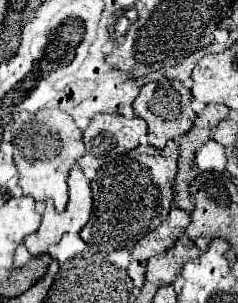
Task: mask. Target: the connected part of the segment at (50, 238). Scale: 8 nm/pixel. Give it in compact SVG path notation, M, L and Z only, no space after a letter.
M73 167L69 173L69 205L63 213L55 213L53 205L49 205L43 213L41 227L35 235L25 239L25 247L31 255L43 255L51 245L59 243L65 233L79 233L93 211L91 187L87 177L79 167Z

